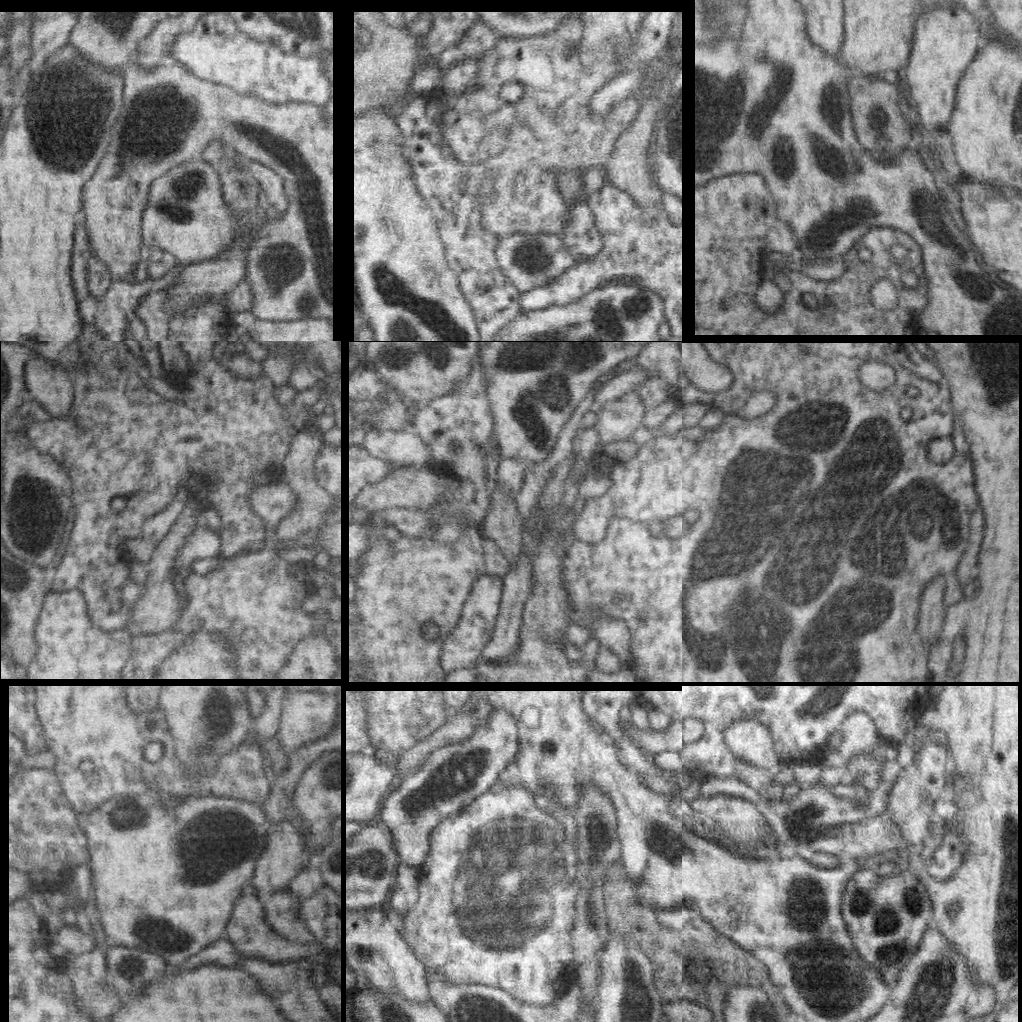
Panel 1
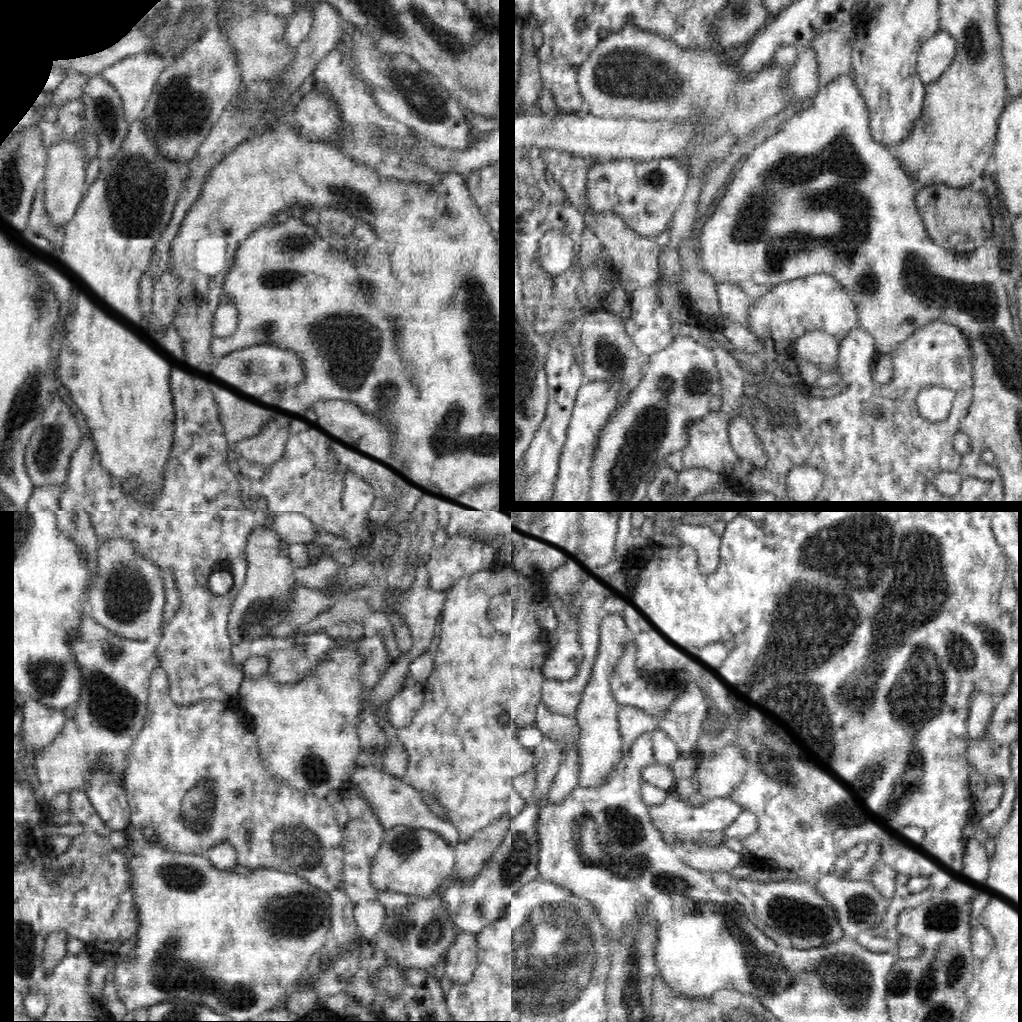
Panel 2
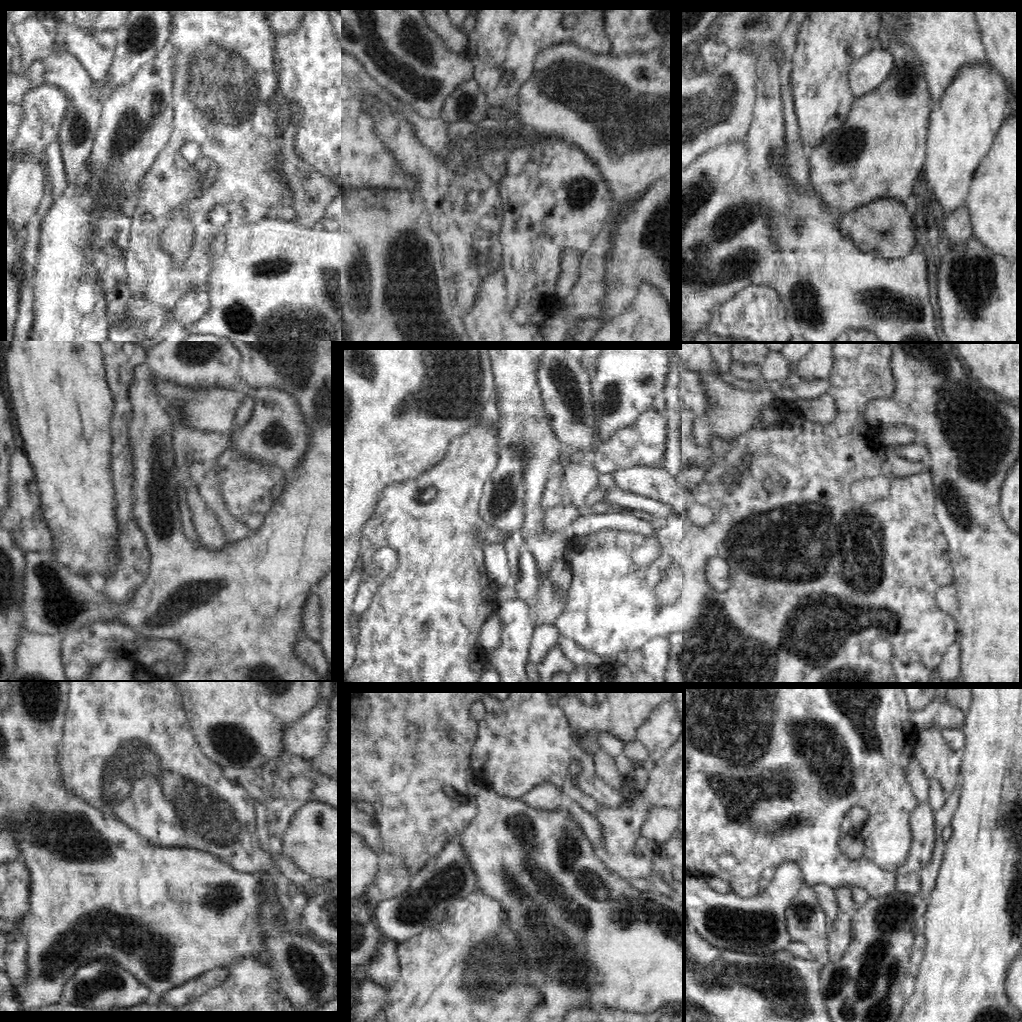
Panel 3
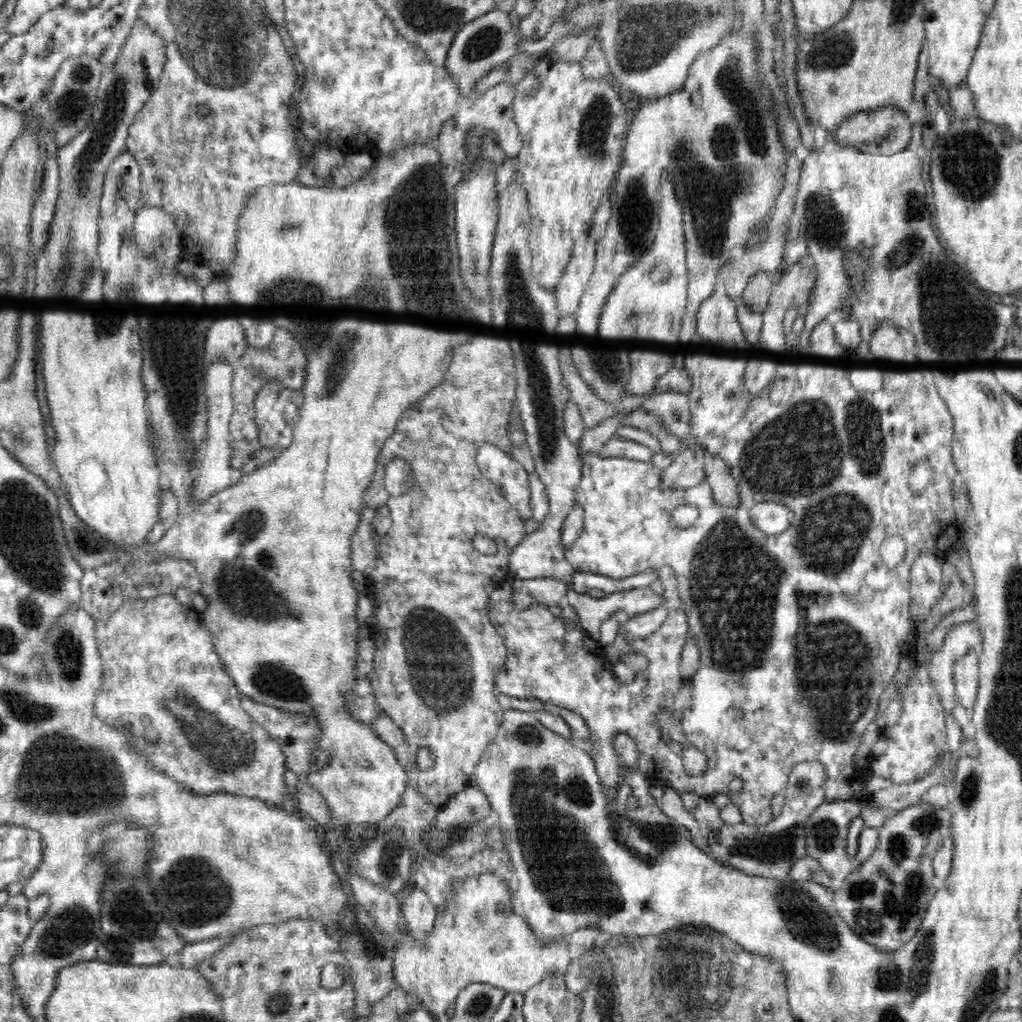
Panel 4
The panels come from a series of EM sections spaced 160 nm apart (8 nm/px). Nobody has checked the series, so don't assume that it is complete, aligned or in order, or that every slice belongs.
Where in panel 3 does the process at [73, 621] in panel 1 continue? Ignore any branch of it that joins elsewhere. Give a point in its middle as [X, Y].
[127, 749]

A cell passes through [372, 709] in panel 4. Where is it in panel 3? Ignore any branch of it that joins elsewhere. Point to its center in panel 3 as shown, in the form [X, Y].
[282, 786]

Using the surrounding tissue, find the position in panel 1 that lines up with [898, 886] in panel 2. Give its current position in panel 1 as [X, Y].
[843, 799]

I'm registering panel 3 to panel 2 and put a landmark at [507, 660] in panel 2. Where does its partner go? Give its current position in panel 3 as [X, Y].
[428, 662]

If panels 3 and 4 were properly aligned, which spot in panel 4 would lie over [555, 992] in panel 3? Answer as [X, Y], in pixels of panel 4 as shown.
[569, 909]

